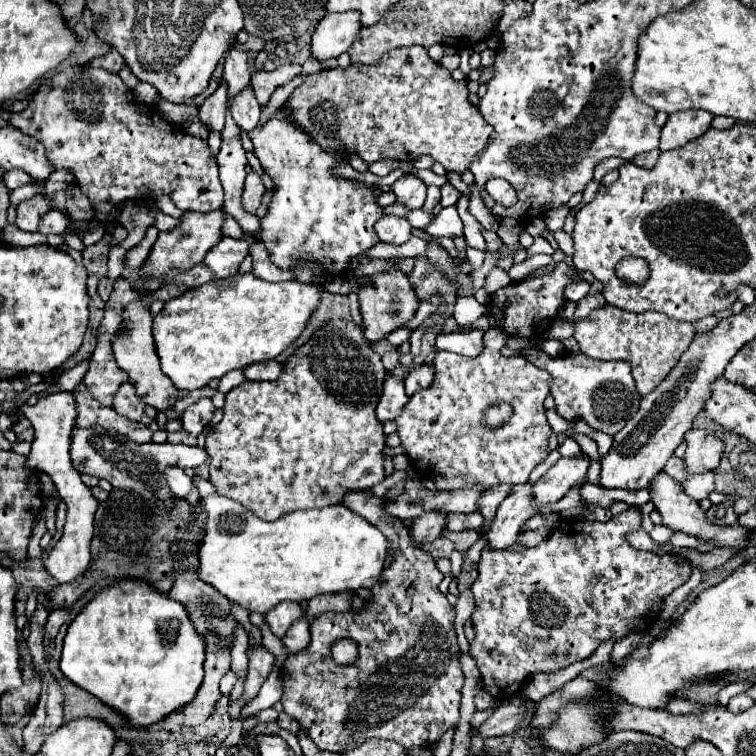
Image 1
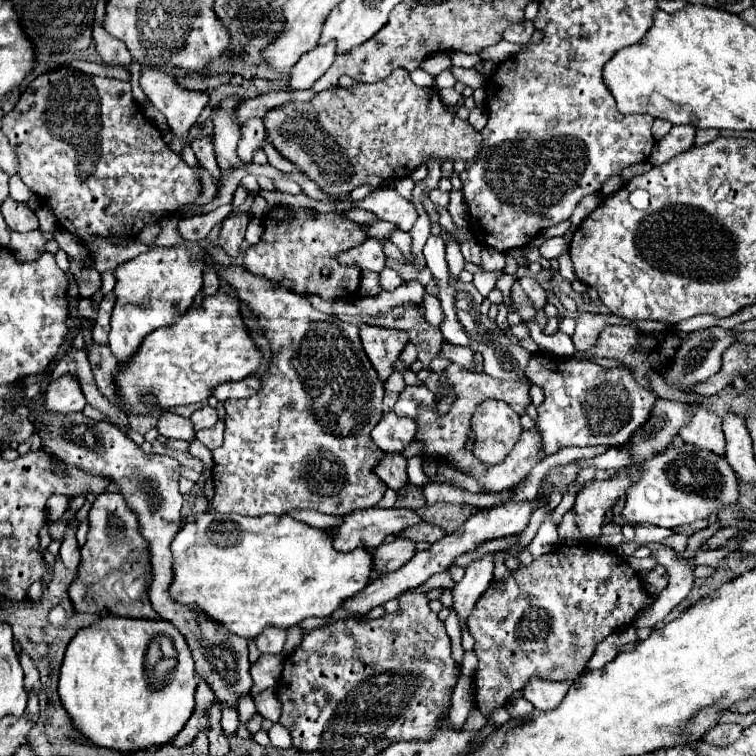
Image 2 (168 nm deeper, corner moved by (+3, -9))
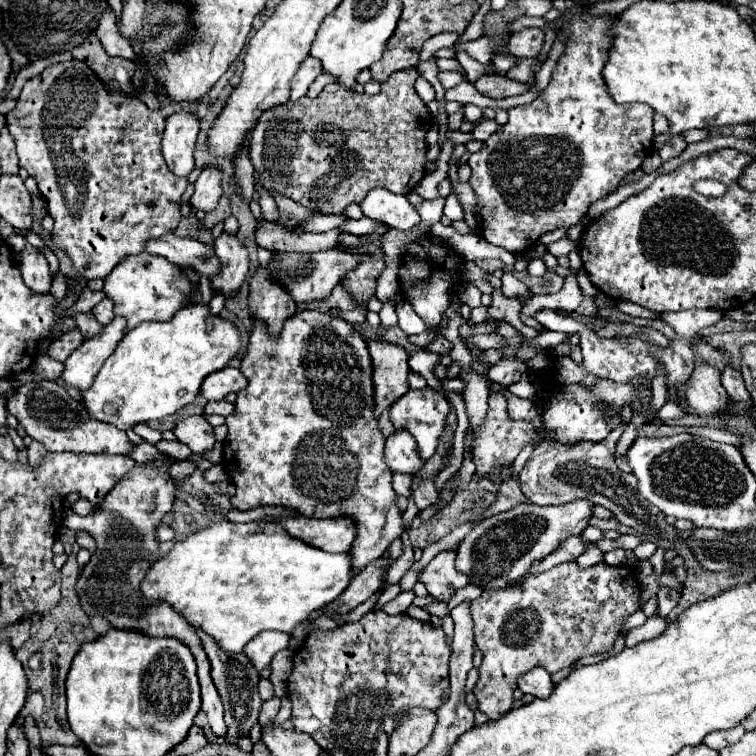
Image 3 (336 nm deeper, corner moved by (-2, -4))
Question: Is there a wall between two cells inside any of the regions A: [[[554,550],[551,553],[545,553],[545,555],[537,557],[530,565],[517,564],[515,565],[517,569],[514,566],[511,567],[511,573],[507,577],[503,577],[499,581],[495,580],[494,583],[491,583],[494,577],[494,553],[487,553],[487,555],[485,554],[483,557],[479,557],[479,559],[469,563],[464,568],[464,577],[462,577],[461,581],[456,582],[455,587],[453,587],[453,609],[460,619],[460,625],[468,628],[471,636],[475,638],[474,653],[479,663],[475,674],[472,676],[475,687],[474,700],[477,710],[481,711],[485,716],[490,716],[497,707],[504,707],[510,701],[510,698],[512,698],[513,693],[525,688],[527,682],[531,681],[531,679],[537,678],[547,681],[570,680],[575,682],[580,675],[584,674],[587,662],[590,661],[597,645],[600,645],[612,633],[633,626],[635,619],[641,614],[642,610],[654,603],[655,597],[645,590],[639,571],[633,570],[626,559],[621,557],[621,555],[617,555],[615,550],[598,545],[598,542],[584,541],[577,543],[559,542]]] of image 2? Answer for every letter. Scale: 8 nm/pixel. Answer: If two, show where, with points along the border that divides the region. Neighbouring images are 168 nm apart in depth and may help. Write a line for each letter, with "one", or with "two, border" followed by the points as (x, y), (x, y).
A: two, border (491, 583), (476, 600), (465, 620), (465, 626)

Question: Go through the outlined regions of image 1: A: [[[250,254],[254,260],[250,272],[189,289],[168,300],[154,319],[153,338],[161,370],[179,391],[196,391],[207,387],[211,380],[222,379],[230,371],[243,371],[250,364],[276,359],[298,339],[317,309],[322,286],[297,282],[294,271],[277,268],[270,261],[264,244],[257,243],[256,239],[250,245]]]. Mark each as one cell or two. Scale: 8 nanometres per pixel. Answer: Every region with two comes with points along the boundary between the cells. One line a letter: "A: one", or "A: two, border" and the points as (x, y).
A: two, border (251, 271), (257, 278), (267, 281), (296, 281)

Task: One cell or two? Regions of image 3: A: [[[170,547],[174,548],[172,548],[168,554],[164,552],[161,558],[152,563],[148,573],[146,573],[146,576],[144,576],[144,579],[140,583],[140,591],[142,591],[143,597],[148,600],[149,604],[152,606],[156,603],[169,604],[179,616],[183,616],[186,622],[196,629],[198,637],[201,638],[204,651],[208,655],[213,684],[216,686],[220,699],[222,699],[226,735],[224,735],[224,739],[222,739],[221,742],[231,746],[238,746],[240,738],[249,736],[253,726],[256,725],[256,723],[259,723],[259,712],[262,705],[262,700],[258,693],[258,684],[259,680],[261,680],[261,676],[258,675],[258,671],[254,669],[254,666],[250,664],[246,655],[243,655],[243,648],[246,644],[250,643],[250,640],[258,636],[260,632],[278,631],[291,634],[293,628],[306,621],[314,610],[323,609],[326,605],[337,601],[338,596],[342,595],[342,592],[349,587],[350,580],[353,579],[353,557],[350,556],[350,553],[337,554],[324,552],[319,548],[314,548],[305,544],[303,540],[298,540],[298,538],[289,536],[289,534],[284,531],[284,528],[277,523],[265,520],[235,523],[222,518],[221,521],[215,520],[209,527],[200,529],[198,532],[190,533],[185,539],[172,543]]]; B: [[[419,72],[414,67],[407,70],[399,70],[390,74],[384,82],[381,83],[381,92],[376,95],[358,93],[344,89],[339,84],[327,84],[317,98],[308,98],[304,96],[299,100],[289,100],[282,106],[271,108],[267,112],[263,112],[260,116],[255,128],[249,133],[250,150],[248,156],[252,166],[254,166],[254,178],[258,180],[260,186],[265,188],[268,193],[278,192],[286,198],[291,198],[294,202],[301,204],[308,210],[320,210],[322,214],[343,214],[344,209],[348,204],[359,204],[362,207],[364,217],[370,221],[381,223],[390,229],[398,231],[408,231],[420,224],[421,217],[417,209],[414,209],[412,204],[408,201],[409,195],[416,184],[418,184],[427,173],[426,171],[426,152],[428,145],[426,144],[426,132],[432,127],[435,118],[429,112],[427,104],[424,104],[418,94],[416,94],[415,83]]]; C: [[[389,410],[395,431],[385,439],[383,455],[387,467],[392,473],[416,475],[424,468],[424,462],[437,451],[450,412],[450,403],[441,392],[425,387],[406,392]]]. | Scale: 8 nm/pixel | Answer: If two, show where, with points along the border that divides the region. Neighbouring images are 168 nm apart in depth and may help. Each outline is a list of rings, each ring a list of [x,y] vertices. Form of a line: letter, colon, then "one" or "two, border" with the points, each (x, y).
A: two, border (196, 630), (199, 629), (207, 634), (225, 651), (230, 653), (242, 652)
B: two, border (406, 195), (394, 193), (384, 187), (377, 186), (365, 196), (360, 204)
C: two, border (395, 431), (403, 429), (415, 439), (419, 456), (423, 462)

